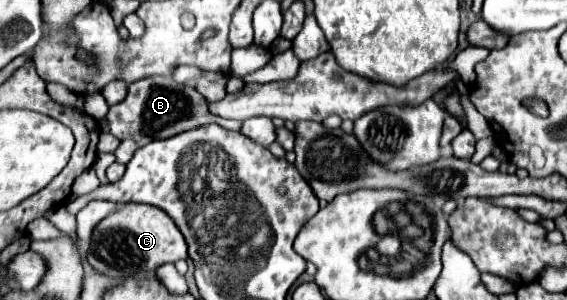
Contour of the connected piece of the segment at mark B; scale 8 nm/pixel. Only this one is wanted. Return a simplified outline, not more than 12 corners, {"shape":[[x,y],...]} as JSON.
{"shape":[[170,77],[128,87],[106,131],[124,165],[138,147],[218,123],[194,87]]}

